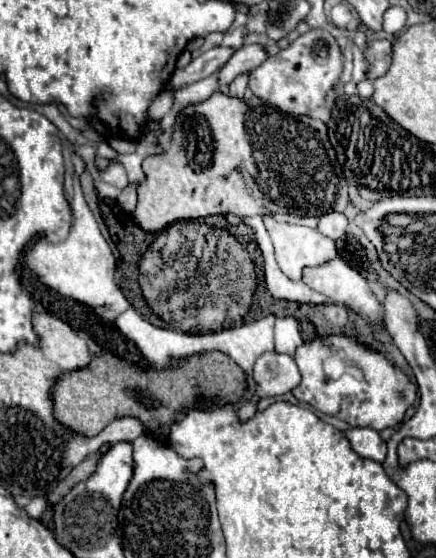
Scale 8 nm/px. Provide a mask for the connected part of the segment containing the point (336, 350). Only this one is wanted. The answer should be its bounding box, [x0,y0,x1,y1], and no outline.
[293,336,417,432]

